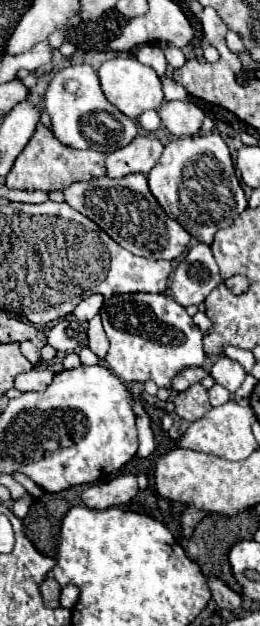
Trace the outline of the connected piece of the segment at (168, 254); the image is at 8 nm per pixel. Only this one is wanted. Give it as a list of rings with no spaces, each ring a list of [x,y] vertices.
[[[133,173],[121,179],[97,177],[91,181],[73,183],[63,193],[65,193],[65,201],[75,211],[89,217],[121,247],[125,247],[127,251],[139,257],[173,261],[183,255],[185,247],[191,241],[191,235],[177,221],[173,221],[157,203],[157,199],[151,195],[147,177],[143,173]]]

